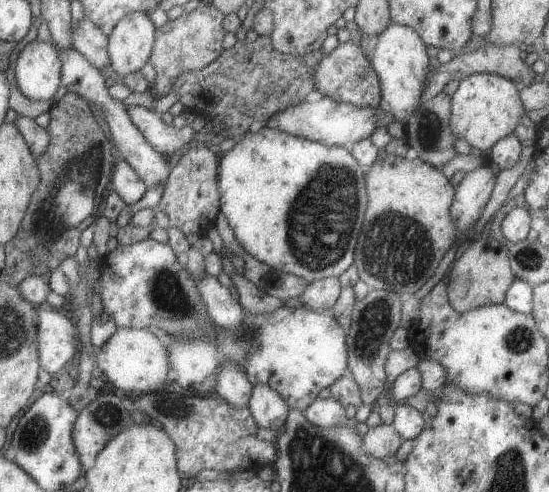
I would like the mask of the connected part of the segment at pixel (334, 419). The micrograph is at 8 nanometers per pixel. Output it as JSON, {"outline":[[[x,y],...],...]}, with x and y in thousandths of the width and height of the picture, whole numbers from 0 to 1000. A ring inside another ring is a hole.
{"outline":[[[576,809],[550,839],[559,858],[577,870],[643,862],[632,856],[627,829],[605,809]]]}

